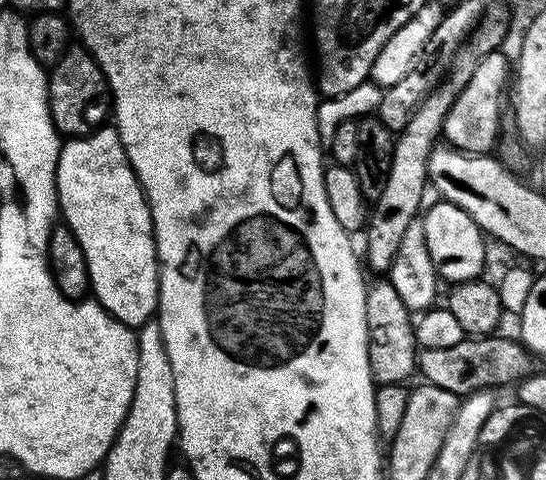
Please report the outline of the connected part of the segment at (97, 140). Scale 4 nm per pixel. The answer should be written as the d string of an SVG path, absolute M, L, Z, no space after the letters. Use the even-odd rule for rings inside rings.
M113 127L96 129L89 135L75 137L63 144L61 150L62 166L56 182L60 217L63 222L66 220L65 228L78 240L78 245L82 249L82 254L86 260L86 270L90 276L89 292L93 299L101 304L106 312L110 313L116 320L129 327L142 327L155 316L158 308L158 250L154 248L154 220L150 214L150 204L147 203L146 195L142 192L142 184L138 182L138 176L134 174L134 170L130 168L126 160L126 152L122 149L117 129Z

